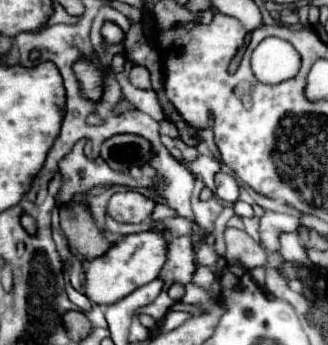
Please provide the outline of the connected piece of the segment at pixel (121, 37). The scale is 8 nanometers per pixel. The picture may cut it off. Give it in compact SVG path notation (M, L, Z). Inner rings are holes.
M105 21L103 27L101 27L101 37L103 37L103 45L117 45L117 43L123 43L125 41L125 33L123 29L113 23L113 21Z

